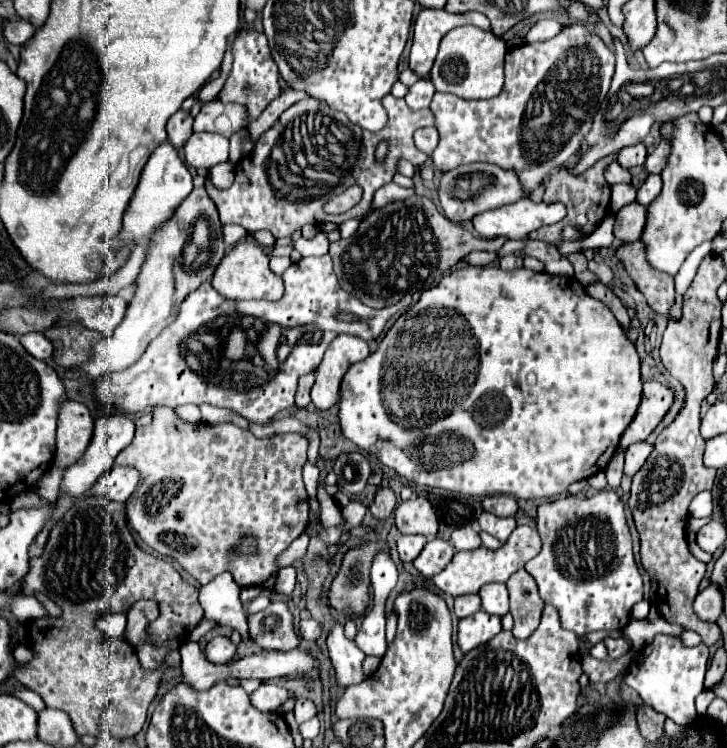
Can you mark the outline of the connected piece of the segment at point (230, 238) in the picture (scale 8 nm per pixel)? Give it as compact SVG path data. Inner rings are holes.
M224 226L224 242L228 248L232 248L236 242L242 240L242 236L246 236L248 232L242 226Z

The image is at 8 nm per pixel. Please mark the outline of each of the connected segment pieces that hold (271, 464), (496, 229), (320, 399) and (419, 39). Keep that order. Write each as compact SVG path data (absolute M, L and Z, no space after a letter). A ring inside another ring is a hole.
M156 406L152 410L152 424L146 428L138 428L136 436L132 440L132 446L124 448L118 458L116 464L118 466L134 466L136 470L140 470L140 486L134 490L132 498L126 502L126 514L128 514L128 522L130 526L144 536L146 544L150 548L154 548L156 552L168 554L172 556L178 564L184 566L184 570L188 574L192 574L200 584L208 584L214 576L230 570L236 584L238 586L256 586L260 582L264 582L264 578L268 578L268 574L274 572L274 560L278 554L282 554L308 526L310 522L310 514L308 514L308 494L304 488L304 480L302 480L302 466L306 462L306 448L308 448L308 440L302 434L276 434L270 438L256 438L254 434L242 432L240 428L236 428L234 424L218 424L218 426L210 426L210 424L190 424L180 420L180 416L166 406ZM240 536L256 536L258 540L258 554L254 556L236 556L234 560L230 558L230 548L236 546L240 542Z
M522 198L520 202L478 214L472 222L482 238L506 236L508 240L522 240L540 226L560 222L566 216L566 206L560 202L534 202Z
M344 334L344 336L338 336L338 338L328 346L328 350L326 350L326 354L324 354L324 360L322 360L322 364L320 364L318 370L316 370L316 382L314 382L312 392L310 392L314 406L320 408L320 410L328 410L328 408L336 406L342 376L346 374L346 370L348 370L354 362L364 360L368 354L370 354L370 350L368 350L368 344L366 344L364 340L360 340L360 338L356 338L356 336L346 336L346 334Z
M422 10L414 24L414 42L410 50L410 68L418 76L430 74L434 58L438 54L438 44L446 32L452 28L472 24L490 30L490 22L480 12L450 14L446 10Z

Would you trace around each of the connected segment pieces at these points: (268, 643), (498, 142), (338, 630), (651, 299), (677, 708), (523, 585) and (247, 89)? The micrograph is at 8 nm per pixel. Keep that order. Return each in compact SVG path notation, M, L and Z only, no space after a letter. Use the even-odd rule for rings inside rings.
M272 602L264 612L248 616L250 636L264 650L294 648L300 644L292 612L284 602Z
M582 24L564 26L564 30L550 40L516 46L516 50L508 50L506 54L506 84L500 98L472 102L456 98L454 94L434 94L430 110L436 120L436 130L440 132L440 142L430 158L440 172L472 162L508 166L508 170L516 170L524 178L524 186L536 186L544 174L550 176L560 162L572 158L576 146L580 146L580 138L584 138L588 126L592 126L592 114L600 110L600 104L608 94L612 74L614 52Z
M336 622L330 628L330 632L326 636L326 646L328 646L332 666L336 670L336 680L342 688L348 688L348 686L360 682L364 678L364 674L362 674L364 654L356 646L354 640L344 636L344 624L342 622Z
M638 240L620 246L616 256L626 264L626 272L646 296L650 308L656 314L668 316L668 310L674 304L674 278L648 266L648 260L644 258L644 244Z
M656 634L652 644L644 648L632 666L626 672L624 682L634 688L642 700L652 706L656 712L666 714L672 718L676 724L684 726L696 720L696 708L694 708L694 698L704 690L704 674L708 668L710 660L710 650L704 644L698 646L684 646L680 638L666 636L666 634Z
M526 570L512 574L506 586L510 592L510 614L514 616L512 634L520 640L526 640L540 624L544 602L538 596L536 582L532 582L532 576Z
M242 30L240 36L234 42L234 66L230 76L224 82L222 92L218 94L218 100L222 102L242 102L248 108L250 120L256 120L260 112L268 106L270 100L274 100L280 94L280 84L278 84L278 68L272 60L268 42L264 34L254 32L254 30Z

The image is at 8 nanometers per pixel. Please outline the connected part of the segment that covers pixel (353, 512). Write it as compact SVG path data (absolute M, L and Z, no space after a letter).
M352 500L342 510L344 510L344 518L348 518L348 522L344 524L344 532L350 532L352 526L358 526L364 520L364 514L366 514L366 506L360 504L360 502L356 502L356 500Z

